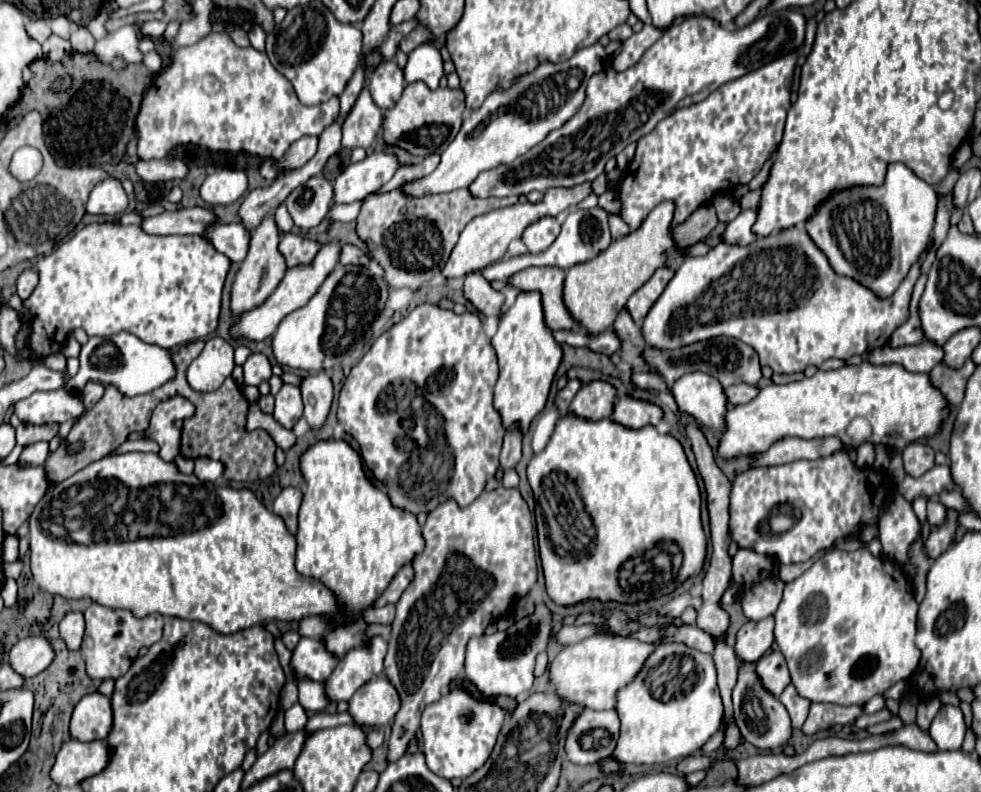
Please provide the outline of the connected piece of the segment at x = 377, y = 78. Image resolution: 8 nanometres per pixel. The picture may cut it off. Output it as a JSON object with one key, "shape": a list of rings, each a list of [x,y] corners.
{"shape":[[[394,58],[382,62],[376,68],[368,90],[378,108],[390,110],[392,106],[396,106],[396,102],[400,100],[400,94],[404,92],[404,76],[402,76],[402,68],[396,64]]]}

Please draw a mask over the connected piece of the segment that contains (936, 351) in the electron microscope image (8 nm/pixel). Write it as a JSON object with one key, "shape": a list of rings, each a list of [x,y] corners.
{"shape":[[[922,342],[918,346],[882,346],[870,354],[870,362],[876,365],[900,364],[912,372],[930,372],[938,362],[942,362],[944,350],[934,342]]]}

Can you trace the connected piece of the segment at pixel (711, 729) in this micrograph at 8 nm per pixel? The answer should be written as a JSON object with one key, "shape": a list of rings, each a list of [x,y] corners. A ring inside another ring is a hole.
{"shape":[[[660,644],[632,684],[618,692],[616,712],[620,716],[620,740],[614,750],[620,762],[630,764],[662,764],[674,758],[686,758],[698,752],[710,736],[720,728],[724,718],[724,706],[716,684],[716,668],[710,654],[700,654],[684,644]]]}

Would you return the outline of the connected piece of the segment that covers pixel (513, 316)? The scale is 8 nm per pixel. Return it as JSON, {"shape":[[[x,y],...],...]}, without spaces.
{"shape":[[[520,292],[516,296],[516,302],[500,316],[500,326],[492,338],[492,346],[500,364],[500,378],[494,390],[494,406],[500,410],[504,426],[520,422],[522,432],[526,432],[532,418],[546,406],[554,374],[562,360],[562,348],[544,322],[540,292]]]}

